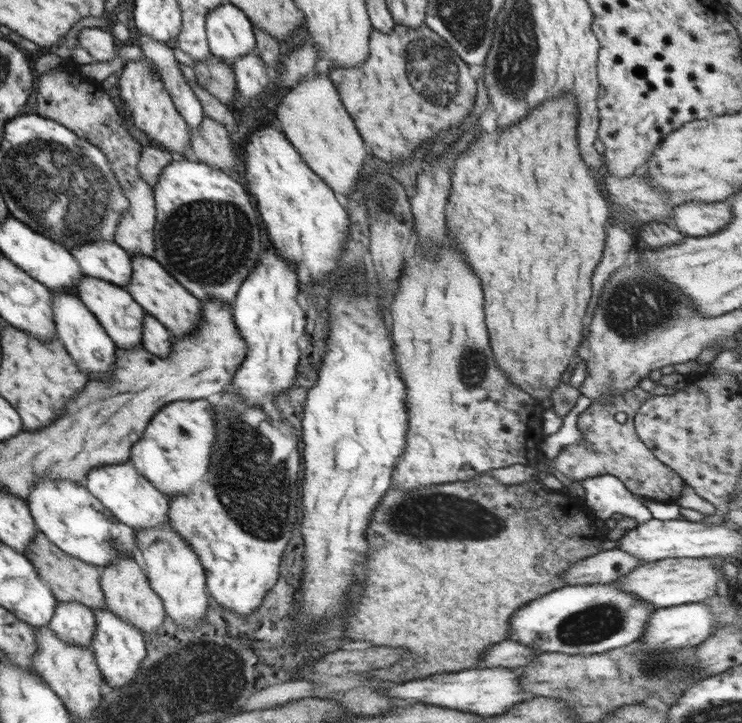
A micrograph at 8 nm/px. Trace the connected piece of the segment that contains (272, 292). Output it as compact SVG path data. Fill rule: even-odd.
M268 243L260 264L245 278L232 302L233 317L249 350L238 378L234 378L234 386L241 399L250 405L262 407L266 394L276 398L293 385L301 355L298 339L304 334L306 324L305 312L297 303L300 290L295 266Z

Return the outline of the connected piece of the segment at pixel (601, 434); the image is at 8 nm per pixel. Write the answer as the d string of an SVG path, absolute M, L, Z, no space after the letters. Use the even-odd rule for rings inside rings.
M658 383L651 391L643 390L637 385L625 390L622 394L617 394L617 391L608 391L607 394L603 394L601 400L592 401L591 405L578 417L580 436L592 446L566 446L554 460L546 461L547 468L559 470L572 481L610 474L619 478L632 494L662 503L675 502L686 487L685 480L674 469L654 456L650 448L639 438L633 420L639 408L646 404L650 397L674 394L676 390L672 386Z

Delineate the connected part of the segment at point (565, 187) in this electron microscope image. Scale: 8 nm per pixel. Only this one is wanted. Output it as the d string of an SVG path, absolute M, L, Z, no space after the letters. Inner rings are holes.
M562 93L558 98L550 98L542 106L534 108L522 122L516 122L514 126L506 130L494 130L488 134L480 134L466 152L458 154L455 160L454 169L451 173L451 193L448 197L445 213L446 226L448 228L448 237L453 242L452 245L458 247L466 254L466 262L472 266L472 270L480 276L482 280L482 290L486 296L486 310L494 308L498 314L492 320L486 320L490 338L492 338L492 350L496 354L498 366L504 370L504 374L510 378L512 384L522 386L522 390L530 394L532 398L540 402L549 399L554 388L560 384L562 374L566 372L570 358L576 354L578 344L582 340L582 320L586 316L588 300L592 296L592 286L590 278L594 268L598 266L606 242L606 222L610 220L610 208L606 204L606 198L598 190L596 178L590 172L590 168L584 164L580 150L578 150L578 138L576 138L578 119L579 119L579 100L572 93Z

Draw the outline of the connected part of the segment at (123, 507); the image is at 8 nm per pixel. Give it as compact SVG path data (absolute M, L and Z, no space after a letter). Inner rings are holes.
M132 464L104 465L90 470L84 486L100 499L113 515L135 530L160 529L168 520L170 498L158 491Z

